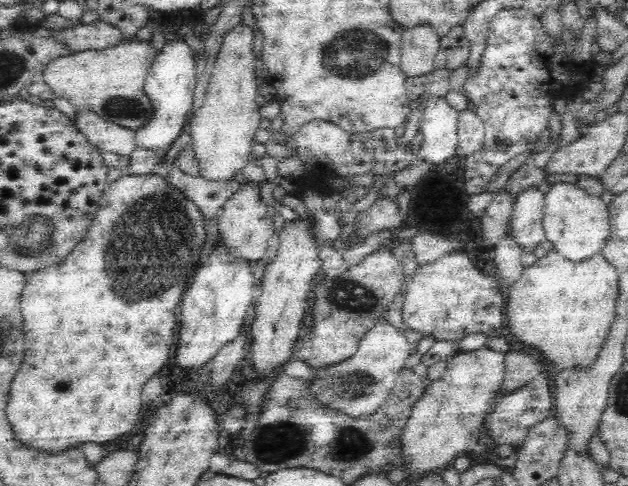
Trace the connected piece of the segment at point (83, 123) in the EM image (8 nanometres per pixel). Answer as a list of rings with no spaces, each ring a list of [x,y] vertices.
[[[86,109],[76,113],[75,126],[86,136],[86,139],[102,153],[130,155],[135,147],[133,129],[109,122]]]

